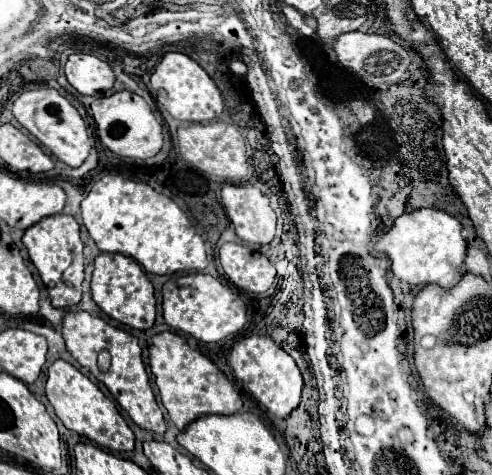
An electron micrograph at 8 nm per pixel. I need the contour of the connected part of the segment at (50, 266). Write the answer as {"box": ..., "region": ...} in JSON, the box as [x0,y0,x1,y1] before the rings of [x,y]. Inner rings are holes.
{"box":[22,214,84,308],"region":[[[54,214],[48,216],[36,226],[32,224],[24,236],[22,244],[28,250],[32,264],[36,266],[42,282],[48,288],[52,306],[68,308],[80,302],[82,298],[82,280],[84,280],[84,256],[82,256],[82,240],[80,240],[80,226],[74,216],[68,214]]]}

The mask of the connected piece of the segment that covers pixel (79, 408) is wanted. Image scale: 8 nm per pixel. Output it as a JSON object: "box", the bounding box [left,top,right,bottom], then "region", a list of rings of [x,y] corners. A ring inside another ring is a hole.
{"box":[46,360,134,452],"region":[[[56,360],[48,368],[48,380],[46,380],[46,396],[52,404],[56,416],[64,422],[64,426],[92,442],[96,442],[102,448],[116,450],[116,452],[130,452],[134,450],[134,436],[128,428],[126,420],[116,410],[116,404],[106,398],[96,384],[92,384],[80,370],[76,370],[72,364],[64,360]]]}

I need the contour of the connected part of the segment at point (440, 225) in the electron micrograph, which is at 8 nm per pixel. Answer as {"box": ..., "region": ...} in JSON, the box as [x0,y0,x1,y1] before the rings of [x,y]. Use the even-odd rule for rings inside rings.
{"box":[376,208,466,288],"region":[[[416,208],[394,220],[390,230],[376,242],[376,250],[384,252],[392,260],[392,272],[416,286],[440,284],[444,288],[454,286],[464,274],[466,240],[462,238],[462,224],[448,212],[438,208]]]}

